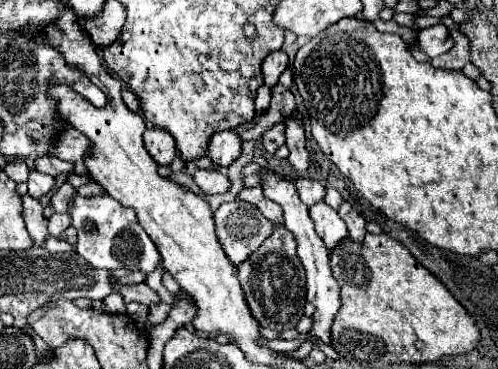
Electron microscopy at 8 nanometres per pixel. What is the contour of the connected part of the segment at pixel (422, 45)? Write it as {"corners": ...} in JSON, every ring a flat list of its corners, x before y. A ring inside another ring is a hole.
{"corners":[[433,25,417,31,417,39,413,47,427,53,429,57,439,57,441,53,447,53,453,47,453,39,449,37,445,25]]}

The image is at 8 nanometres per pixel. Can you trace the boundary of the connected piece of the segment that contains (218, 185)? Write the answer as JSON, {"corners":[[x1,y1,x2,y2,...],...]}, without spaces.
{"corners":[[199,169,193,179,205,195,219,195,219,193,229,191,229,187,231,187,231,181,229,181,227,173,223,173,223,171]]}

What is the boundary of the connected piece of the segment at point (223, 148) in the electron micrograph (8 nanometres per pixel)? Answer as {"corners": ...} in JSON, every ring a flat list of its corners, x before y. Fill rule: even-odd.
{"corners":[[217,131,207,147,207,157,219,167,229,167,241,155,241,139,235,131]]}

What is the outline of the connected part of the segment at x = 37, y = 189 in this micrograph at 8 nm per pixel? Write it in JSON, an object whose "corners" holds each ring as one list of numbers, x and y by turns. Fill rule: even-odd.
{"corners":[[31,171,27,185,29,185,29,195,39,199,41,195,49,193,55,187,55,179,51,175,43,175,39,171]]}

